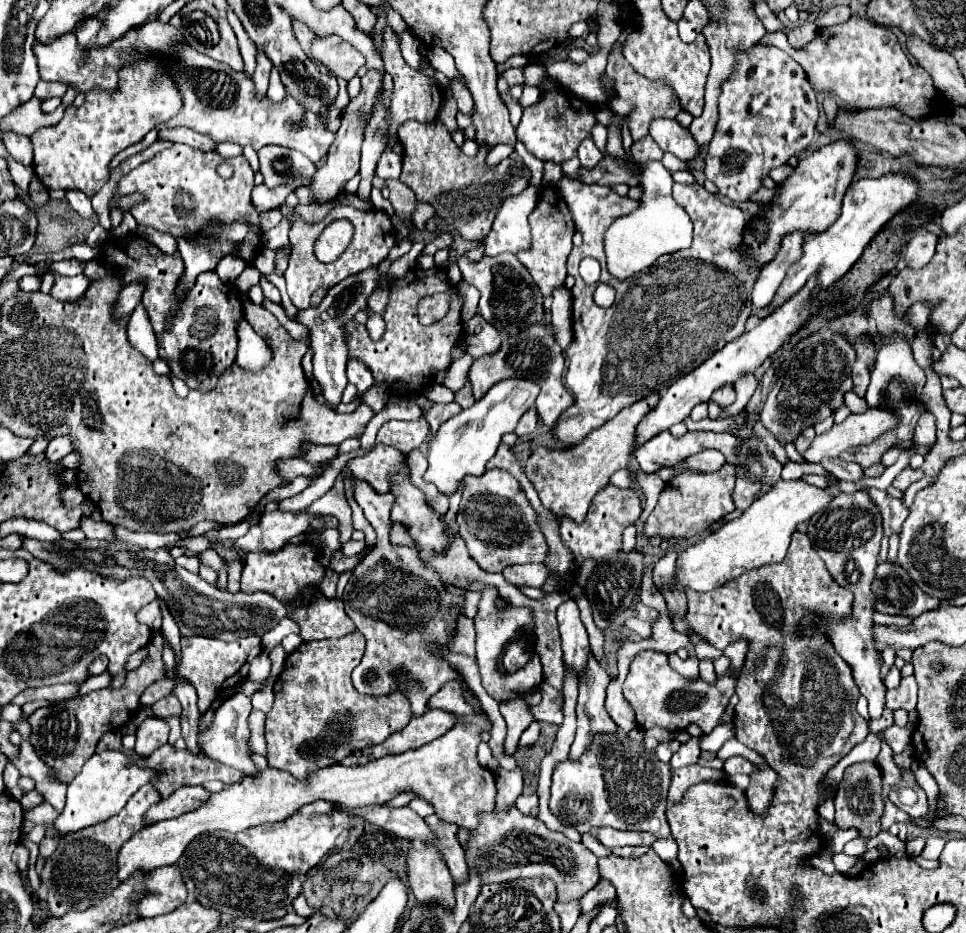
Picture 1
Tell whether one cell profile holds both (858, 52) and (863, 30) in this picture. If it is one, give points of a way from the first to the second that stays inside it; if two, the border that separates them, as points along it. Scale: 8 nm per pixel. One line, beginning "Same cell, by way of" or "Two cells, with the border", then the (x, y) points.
Same cell, by way of (866, 43)

